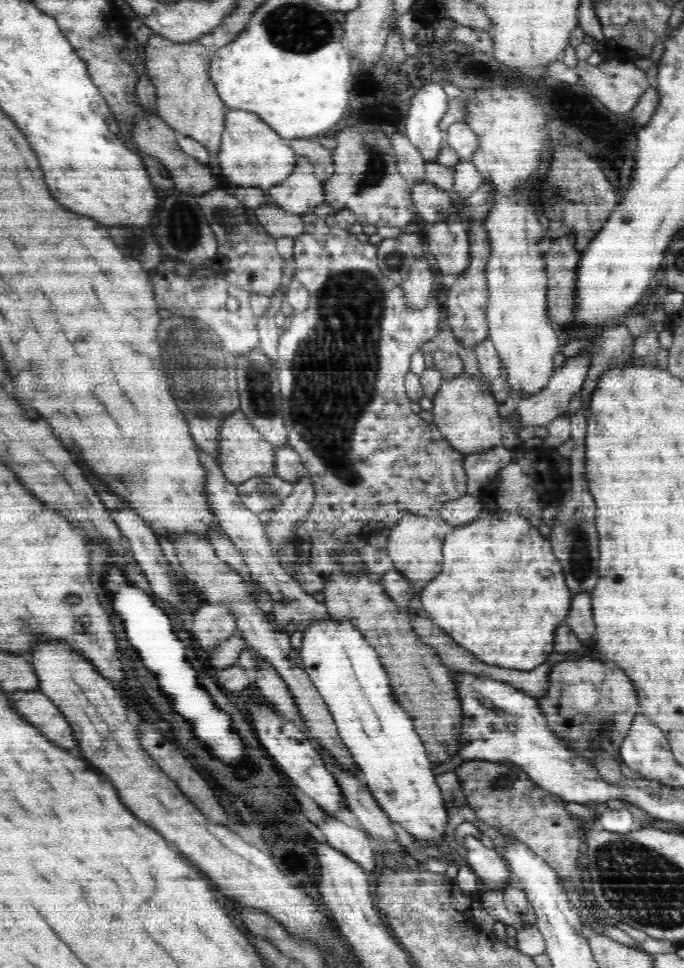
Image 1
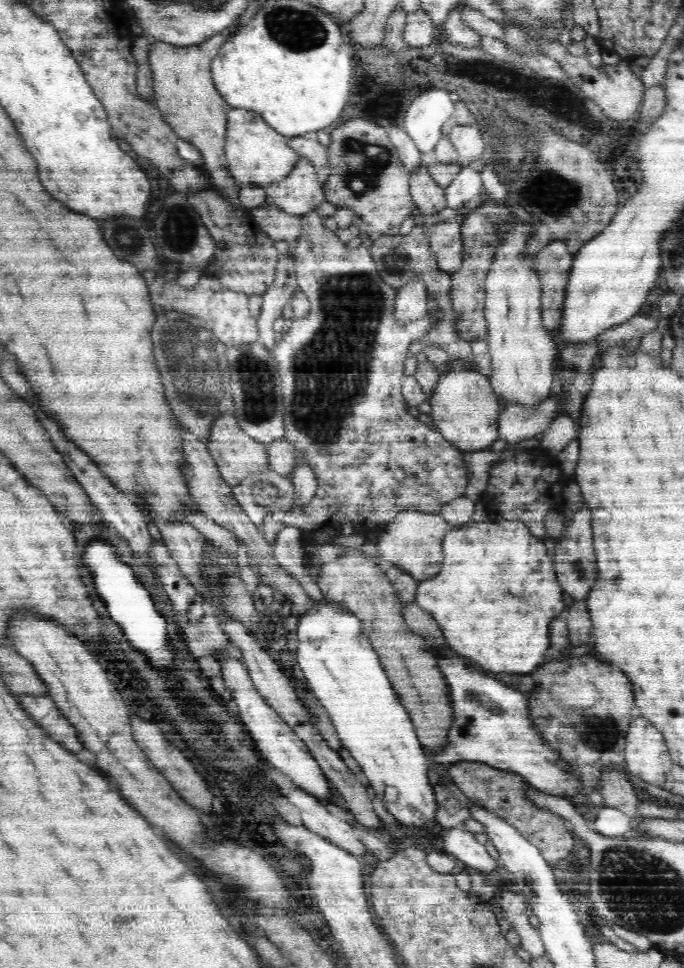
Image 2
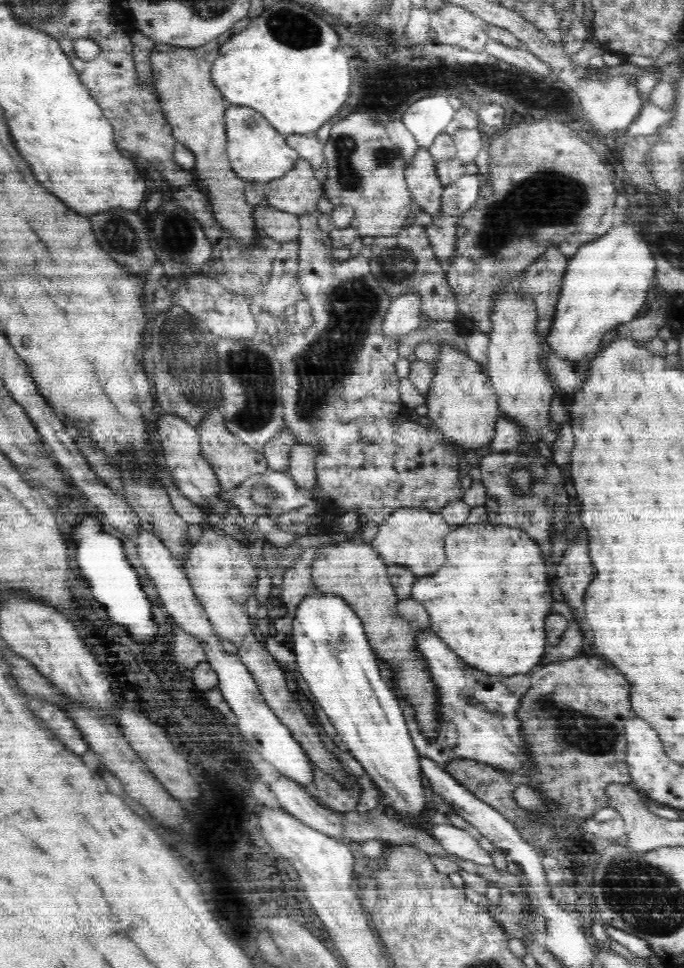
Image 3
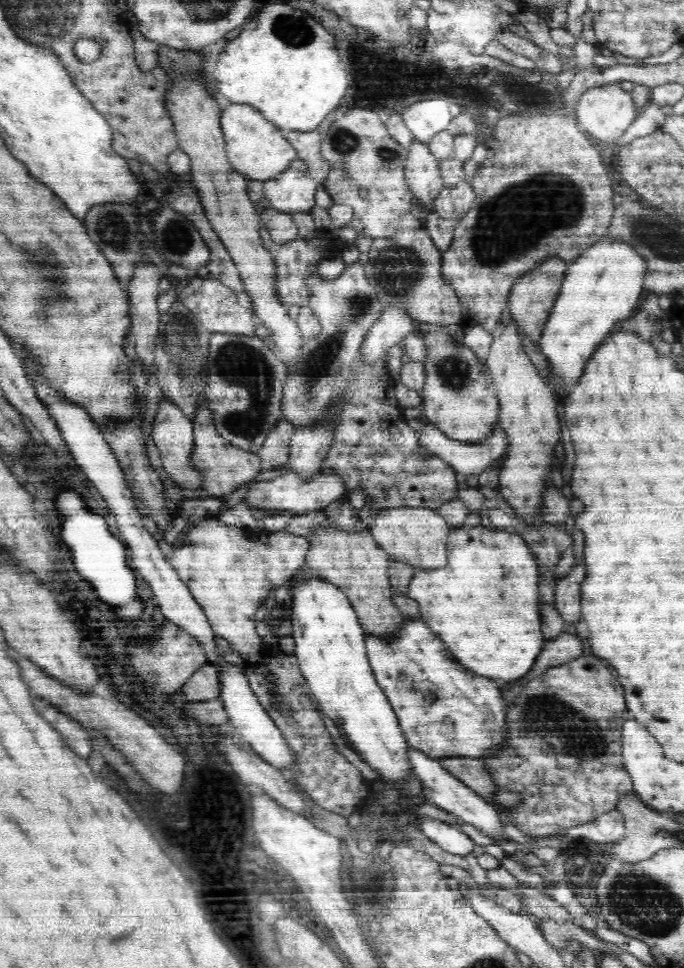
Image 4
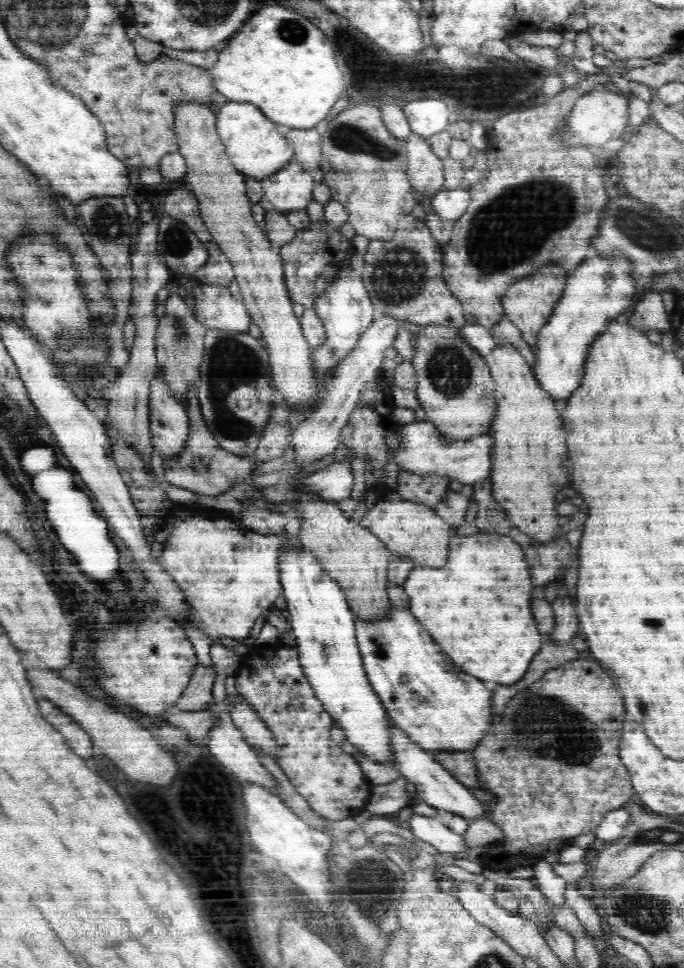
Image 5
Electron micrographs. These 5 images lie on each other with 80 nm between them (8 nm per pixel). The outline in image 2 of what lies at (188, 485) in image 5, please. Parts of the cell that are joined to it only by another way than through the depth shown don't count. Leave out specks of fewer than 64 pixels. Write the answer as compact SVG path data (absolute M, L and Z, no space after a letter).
M222 412L211 424L205 445L211 458L217 464L221 477L232 487L241 483L247 476L268 471L270 468L268 445L258 441L256 437L249 436L244 428L241 428L236 416L230 412Z

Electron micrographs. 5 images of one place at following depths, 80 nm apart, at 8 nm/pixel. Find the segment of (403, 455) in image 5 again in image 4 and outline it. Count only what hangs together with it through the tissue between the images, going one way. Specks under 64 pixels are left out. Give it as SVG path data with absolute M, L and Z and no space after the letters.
M414 420L414 428L421 428L422 444L430 444L428 455L438 455L448 461L462 481L465 476L478 476L490 468L494 460L508 451L508 435L500 425L484 442L462 443L448 438L432 423L424 424Z

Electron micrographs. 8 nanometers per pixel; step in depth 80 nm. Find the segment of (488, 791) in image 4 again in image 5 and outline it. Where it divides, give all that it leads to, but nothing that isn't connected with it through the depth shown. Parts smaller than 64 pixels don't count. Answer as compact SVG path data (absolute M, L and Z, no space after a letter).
M434 751L432 752L450 775L458 782L470 788L479 788L480 774L476 767L474 757L468 751Z

